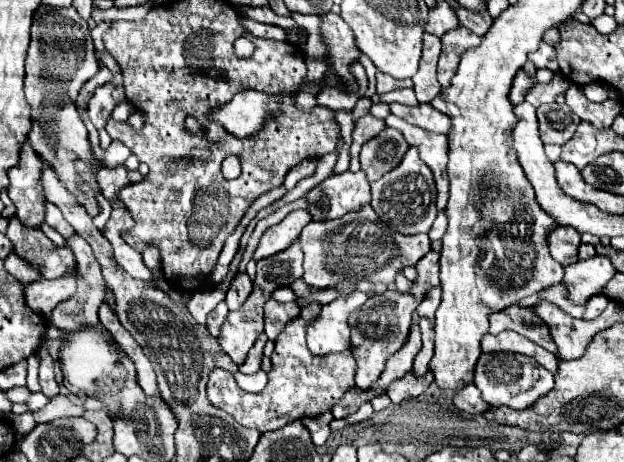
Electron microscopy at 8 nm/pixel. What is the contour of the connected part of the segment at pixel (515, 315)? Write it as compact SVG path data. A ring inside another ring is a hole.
M514 304L490 314L490 334L500 334L504 330L514 330L554 354L554 342L550 342L548 326L530 308Z

